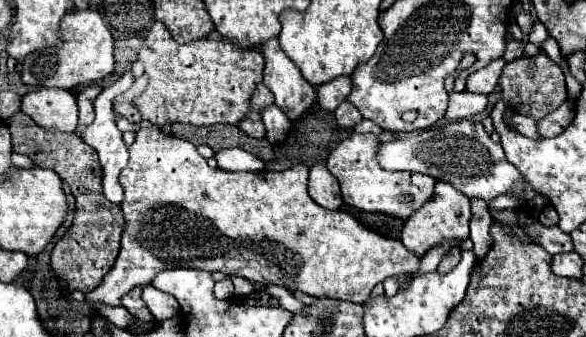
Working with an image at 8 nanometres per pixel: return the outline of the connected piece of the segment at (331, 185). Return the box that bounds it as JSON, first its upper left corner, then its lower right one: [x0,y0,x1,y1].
[308,162,342,210]

